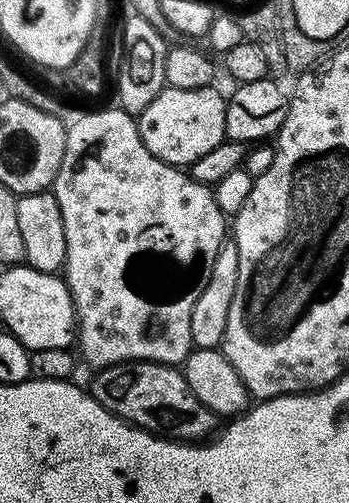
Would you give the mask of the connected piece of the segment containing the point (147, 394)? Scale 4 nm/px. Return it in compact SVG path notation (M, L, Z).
M126 360L123 364L98 369L94 375L95 381L89 384L89 391L95 400L114 416L128 420L146 432L172 440L199 442L216 431L215 413L201 403L193 390L189 390L189 382L178 367L148 360Z

